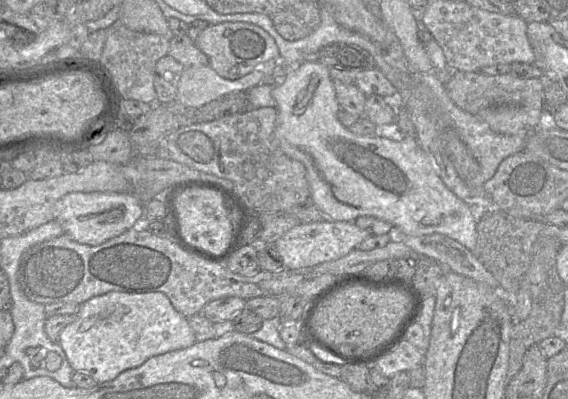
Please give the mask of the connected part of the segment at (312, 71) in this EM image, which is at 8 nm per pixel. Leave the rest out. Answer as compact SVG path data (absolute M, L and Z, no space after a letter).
M316 58L307 59L301 62L295 69L281 80L272 90L272 96L276 101L277 119L275 125L275 138L280 149L290 158L301 162L306 168L309 184L309 198L319 211L325 216L325 219L335 221L354 221L361 216L372 216L389 222L394 231L401 236L423 236L430 234L445 235L472 251L476 246L477 232L476 221L473 210L453 192L451 192L441 180L440 176L433 168L433 159L425 153L419 146L415 136L391 137L379 134L374 135L356 135L349 131L337 118L339 104L336 98L334 82L330 77L329 71L325 65Z

